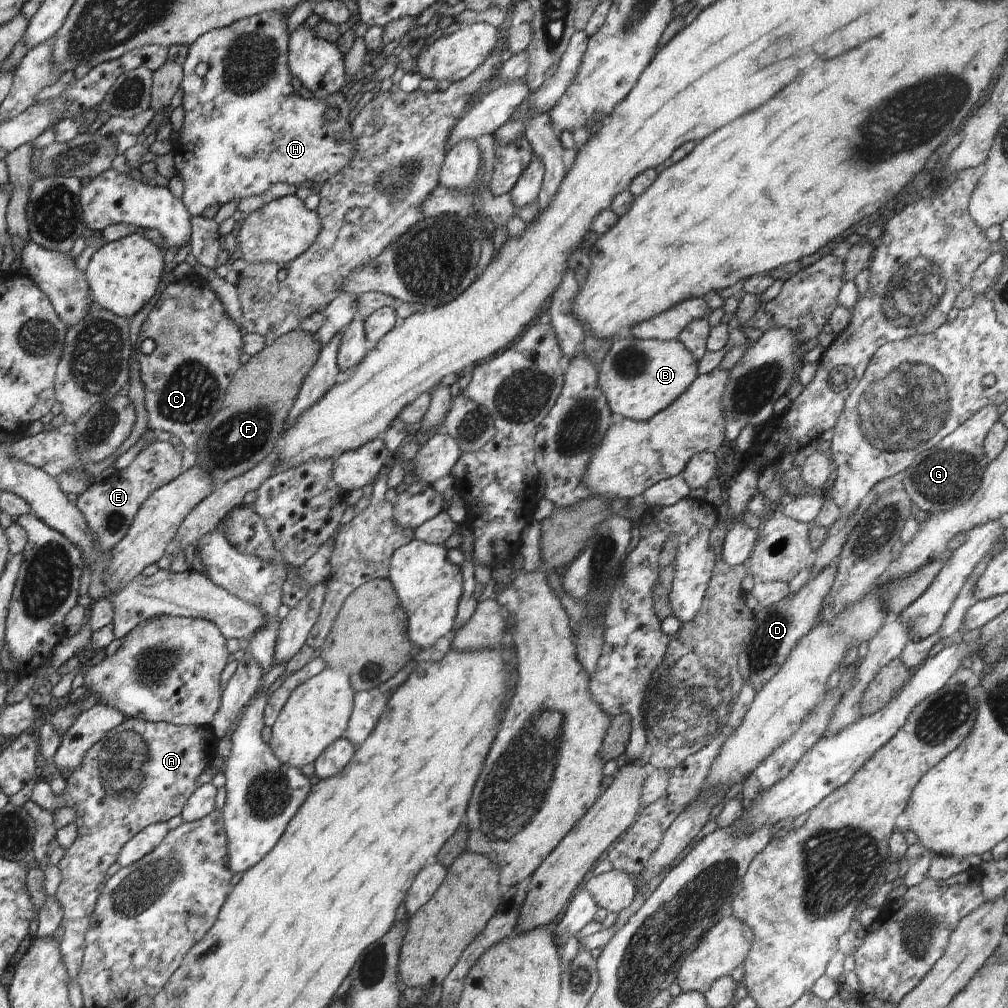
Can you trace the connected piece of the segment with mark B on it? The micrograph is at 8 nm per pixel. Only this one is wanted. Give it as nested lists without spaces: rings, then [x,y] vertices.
[[[617,338],[599,366],[598,387],[612,413],[648,421],[671,406],[699,376],[699,362],[679,342]]]

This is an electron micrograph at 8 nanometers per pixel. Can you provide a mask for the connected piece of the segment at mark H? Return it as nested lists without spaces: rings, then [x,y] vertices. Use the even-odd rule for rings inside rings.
[[[276,11],[261,13],[212,30],[189,46],[177,98],[184,109],[184,124],[171,152],[176,175],[184,182],[182,202],[192,217],[202,216],[210,206],[222,207],[232,200],[258,196],[278,183],[298,186],[311,180],[322,186],[353,159],[355,143],[348,123],[352,109],[343,94],[334,94],[327,100],[304,100],[291,86],[285,21]],[[330,107],[340,111],[334,122],[326,119],[326,110]]]

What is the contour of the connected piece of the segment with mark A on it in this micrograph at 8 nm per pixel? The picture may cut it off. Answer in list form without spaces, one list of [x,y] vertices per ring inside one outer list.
[[[127,719],[110,730],[86,752],[78,769],[66,778],[66,789],[62,794],[54,794],[51,784],[41,779],[36,783],[31,802],[38,804],[38,807],[52,814],[61,808],[76,808],[73,824],[77,827],[77,838],[74,844],[65,850],[64,857],[57,865],[61,873],[61,882],[55,895],[63,911],[61,926],[64,934],[59,942],[59,950],[69,983],[78,977],[84,955],[85,933],[99,898],[100,884],[104,882],[110,866],[117,862],[119,850],[148,826],[166,823],[182,813],[190,796],[198,789],[199,776],[212,768],[212,762],[217,757],[218,744],[219,740],[214,737],[208,725],[178,727],[163,721],[152,723],[141,719]]]

